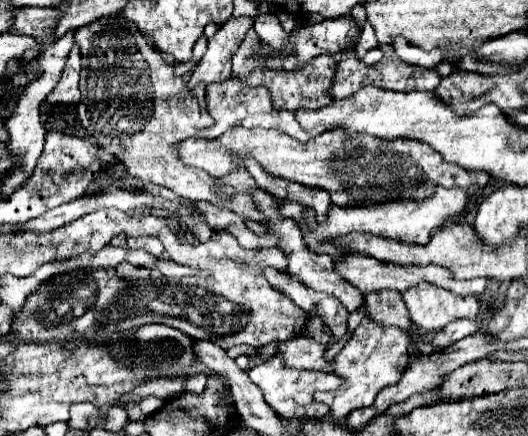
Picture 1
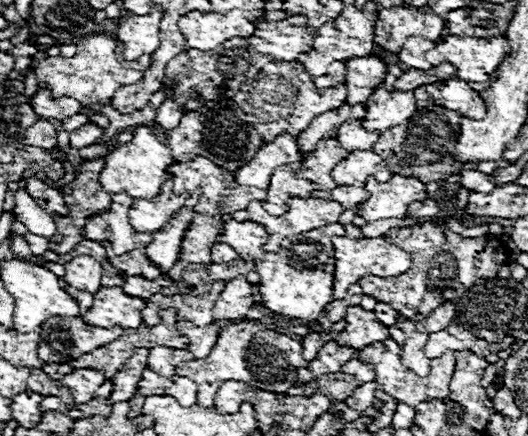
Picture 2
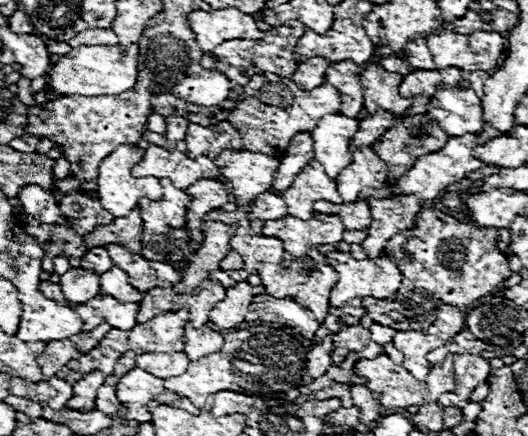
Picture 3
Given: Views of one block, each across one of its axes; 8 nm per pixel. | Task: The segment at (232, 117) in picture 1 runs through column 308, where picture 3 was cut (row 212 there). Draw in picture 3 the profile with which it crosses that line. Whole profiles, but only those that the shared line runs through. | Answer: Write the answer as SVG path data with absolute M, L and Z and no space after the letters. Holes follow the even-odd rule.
M134 208L126 218L114 220L112 224L106 224L106 226L98 226L94 232L86 234L84 242L86 242L86 248L118 244L130 250L132 254L138 254L142 250L140 236L142 236L142 218L140 218L140 210Z

